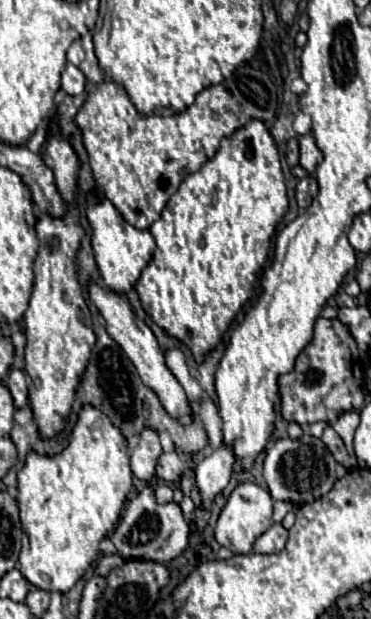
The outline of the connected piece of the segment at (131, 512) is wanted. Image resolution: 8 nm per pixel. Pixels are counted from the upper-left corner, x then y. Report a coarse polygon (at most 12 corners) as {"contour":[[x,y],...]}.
{"contour":[[146,485],[114,535],[124,559],[168,563],[190,527],[174,501]]}

